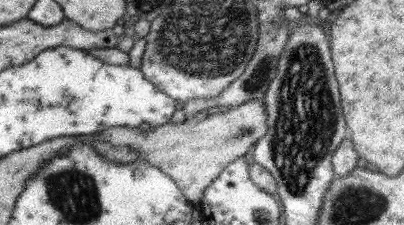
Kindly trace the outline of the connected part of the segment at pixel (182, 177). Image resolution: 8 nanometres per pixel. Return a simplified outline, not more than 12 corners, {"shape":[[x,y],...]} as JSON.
{"shape":[[262,101],[203,121],[110,127],[191,202],[267,133]]}

